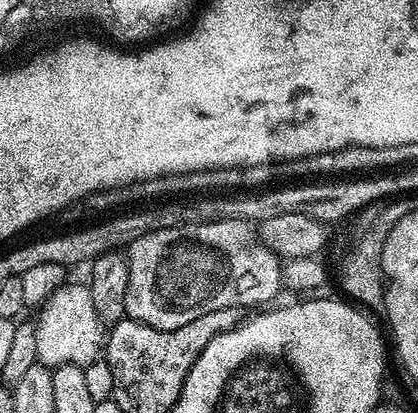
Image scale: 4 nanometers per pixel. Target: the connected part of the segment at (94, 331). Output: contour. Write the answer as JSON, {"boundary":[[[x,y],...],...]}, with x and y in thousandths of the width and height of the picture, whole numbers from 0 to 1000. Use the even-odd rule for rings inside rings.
{"boundary":[[[167,683],[139,695],[96,746],[98,765],[86,765],[84,806],[89,867],[105,886],[124,893],[167,879],[201,889],[225,879],[246,850],[246,789],[230,768],[218,734],[211,692]]]}

